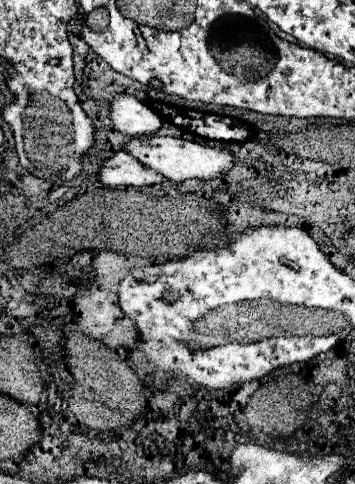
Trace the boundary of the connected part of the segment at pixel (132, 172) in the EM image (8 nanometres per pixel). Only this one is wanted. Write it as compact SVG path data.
M113 152L101 166L97 180L105 186L117 188L117 186L149 186L159 184L165 178L157 172L151 172L149 168L141 166L133 156L127 152Z

